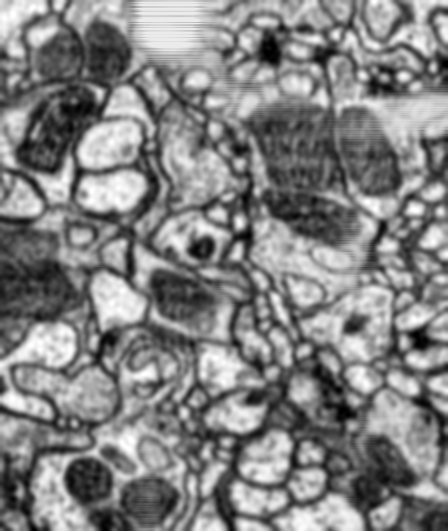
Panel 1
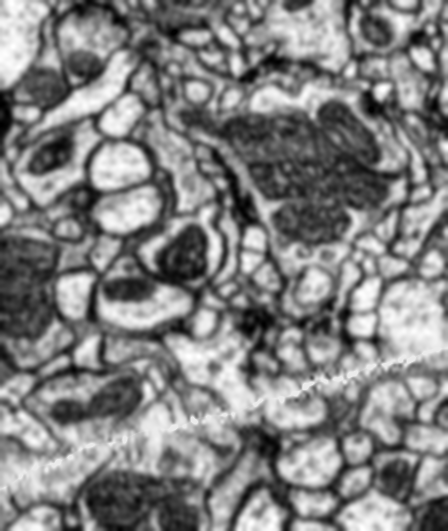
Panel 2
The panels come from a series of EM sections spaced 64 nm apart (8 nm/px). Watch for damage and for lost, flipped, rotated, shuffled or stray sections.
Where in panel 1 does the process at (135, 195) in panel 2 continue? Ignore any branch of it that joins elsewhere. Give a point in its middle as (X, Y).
(120, 192)

